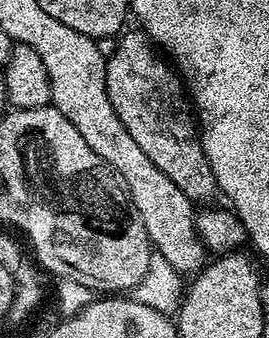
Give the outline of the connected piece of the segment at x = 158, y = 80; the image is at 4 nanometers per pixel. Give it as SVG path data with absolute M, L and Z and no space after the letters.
M142 30L124 31L118 37L116 46L107 56L105 86L121 126L129 130L129 135L143 153L166 174L175 185L193 202L207 200L216 195L213 170L205 158L203 144L199 141L200 129L193 105L183 87L178 72L151 43Z

